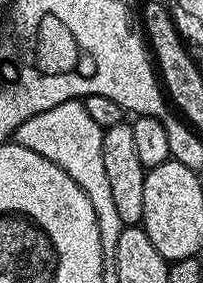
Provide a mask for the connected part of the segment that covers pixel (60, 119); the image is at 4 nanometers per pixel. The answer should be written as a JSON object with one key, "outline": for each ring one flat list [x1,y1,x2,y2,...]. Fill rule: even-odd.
{"outline":[[70,100,59,104,53,110,36,114,33,119,39,122,39,128,43,128,43,126,51,128,43,136,41,144,45,144,53,150,51,152,55,156,53,164,61,167,84,190,86,199,91,203,93,214,97,218,97,230,101,234,102,255,112,256,117,252,123,224,119,220,119,212,115,212,115,200,111,200,111,184,107,180,107,172,103,172,102,127,97,127,96,120,81,106,84,105,80,101],[55,138,57,138,57,144,55,144],[61,148,69,148,69,150,61,150]]}

